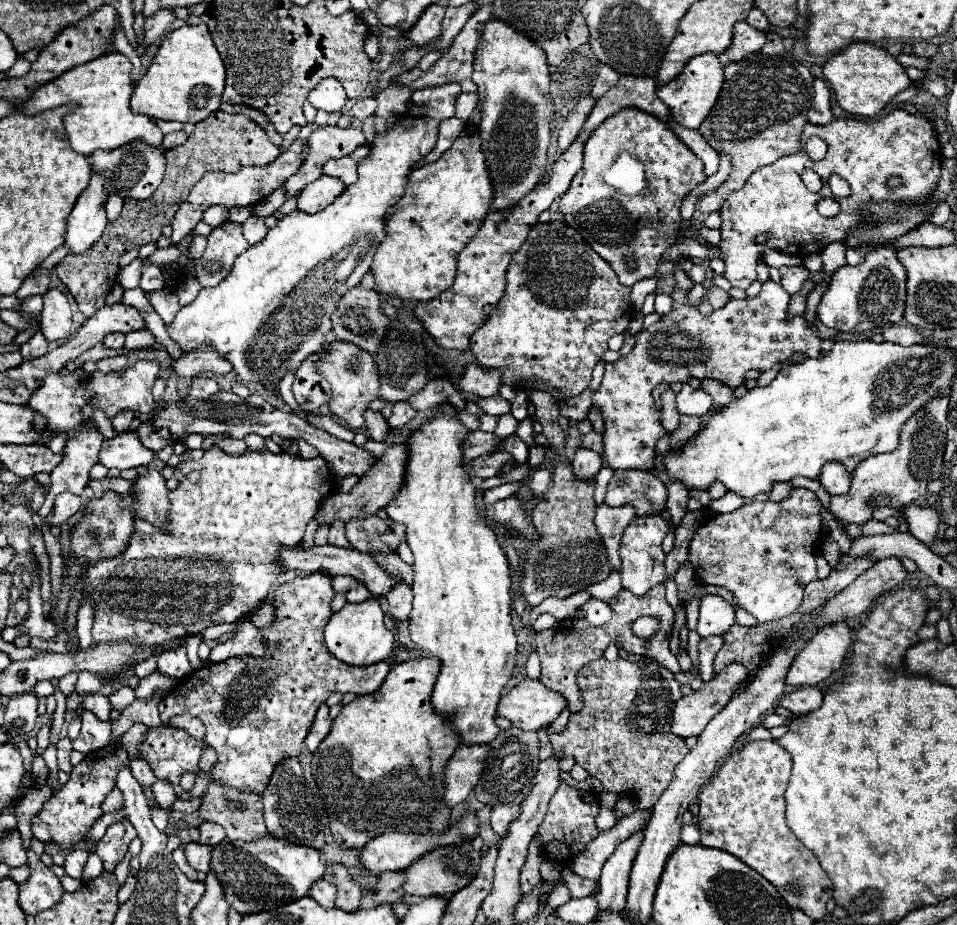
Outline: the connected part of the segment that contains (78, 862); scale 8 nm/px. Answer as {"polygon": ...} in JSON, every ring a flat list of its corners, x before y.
{"polygon":[[73,849,67,859,65,859,65,873,73,879,83,879,83,867,87,863,87,857,89,857,89,851,79,851,79,849]]}

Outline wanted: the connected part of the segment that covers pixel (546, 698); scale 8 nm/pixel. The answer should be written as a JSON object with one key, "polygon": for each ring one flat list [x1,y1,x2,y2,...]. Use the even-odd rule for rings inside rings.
{"polygon":[[523,679,499,701,497,715,509,719,519,729,539,731,549,727,565,707,563,695,547,689,541,681]]}

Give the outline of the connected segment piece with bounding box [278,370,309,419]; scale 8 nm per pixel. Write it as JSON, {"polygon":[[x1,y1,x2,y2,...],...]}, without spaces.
{"polygon":[[296,370,289,371,285,374,283,379,278,384,278,390,280,396,283,398,283,400,289,405,289,407,297,413,297,415,303,419,308,417,307,412,303,411,298,403,296,402,293,392,292,392,292,386,293,382,295,380,295,374]]}

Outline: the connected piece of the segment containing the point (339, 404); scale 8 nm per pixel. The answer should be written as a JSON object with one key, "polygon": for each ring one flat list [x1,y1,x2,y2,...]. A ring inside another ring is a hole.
{"polygon":[[333,341,329,351,323,353,319,359,319,373,331,383,333,387,333,397,329,401,329,409,349,427,365,427,363,413,369,409,369,403,377,399,379,393,379,375,377,375,377,365,371,357,371,353,349,345,341,341]]}

